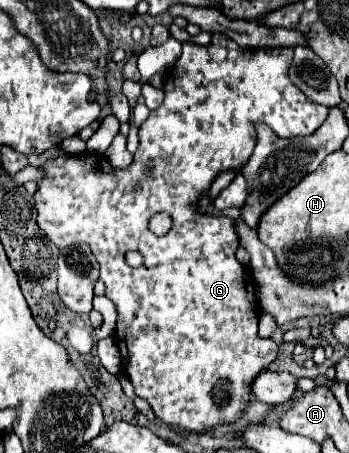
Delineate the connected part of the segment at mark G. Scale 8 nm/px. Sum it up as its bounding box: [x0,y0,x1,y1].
[33,33,329,433]

